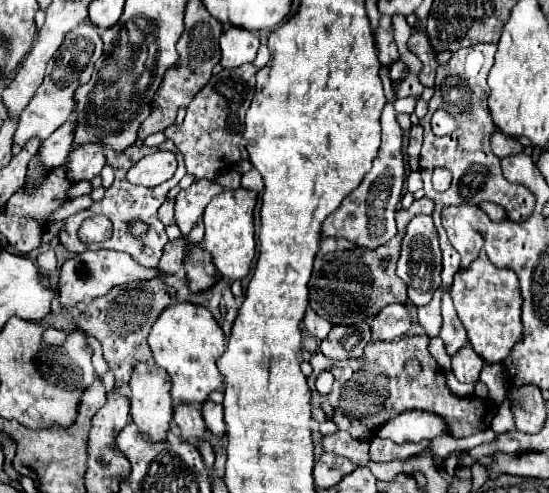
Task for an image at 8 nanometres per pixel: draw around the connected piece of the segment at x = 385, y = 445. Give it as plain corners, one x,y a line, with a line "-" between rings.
374,437
370,441
370,459
372,461
404,461
416,453
420,453
424,447
428,447
430,441
420,441
420,443
392,443
380,437

